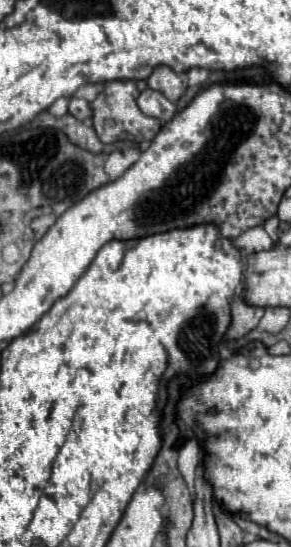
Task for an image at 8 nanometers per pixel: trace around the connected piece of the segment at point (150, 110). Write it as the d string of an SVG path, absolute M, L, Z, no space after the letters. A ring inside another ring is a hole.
M145 89L145 91L139 95L137 103L139 103L139 109L141 109L145 115L155 117L155 119L159 119L159 121L163 121L163 123L171 121L173 115L175 115L175 111L177 111L177 109L175 109L175 103L171 103L163 93L153 91L153 89Z

